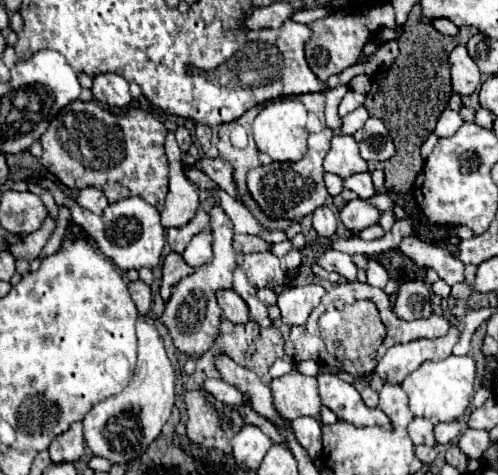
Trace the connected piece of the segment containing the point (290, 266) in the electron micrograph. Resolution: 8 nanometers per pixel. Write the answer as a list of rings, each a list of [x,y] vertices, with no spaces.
[[[290,250],[284,258],[282,258],[282,266],[284,266],[284,272],[288,270],[296,270],[302,262],[302,254],[298,250]]]

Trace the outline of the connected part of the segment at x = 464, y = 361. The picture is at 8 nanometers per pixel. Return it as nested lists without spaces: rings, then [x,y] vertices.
[[[448,356],[438,362],[420,364],[410,376],[404,378],[402,388],[410,398],[410,410],[414,416],[428,418],[432,424],[452,422],[464,414],[474,394],[476,364],[470,356]]]

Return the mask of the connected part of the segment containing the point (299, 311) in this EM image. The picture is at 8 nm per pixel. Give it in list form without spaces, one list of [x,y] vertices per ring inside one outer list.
[[[320,284],[296,286],[278,296],[278,308],[282,312],[282,322],[288,326],[304,324],[310,312],[318,306],[324,296],[324,288]]]

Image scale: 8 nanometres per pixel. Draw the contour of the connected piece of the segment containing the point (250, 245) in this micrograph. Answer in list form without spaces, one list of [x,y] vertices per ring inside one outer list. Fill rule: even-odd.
[[[246,234],[246,236],[236,236],[236,242],[240,242],[242,244],[242,248],[244,248],[244,252],[248,254],[248,252],[266,252],[266,250],[270,250],[272,246],[266,242],[266,240],[262,240],[260,236],[250,236],[250,234]]]

